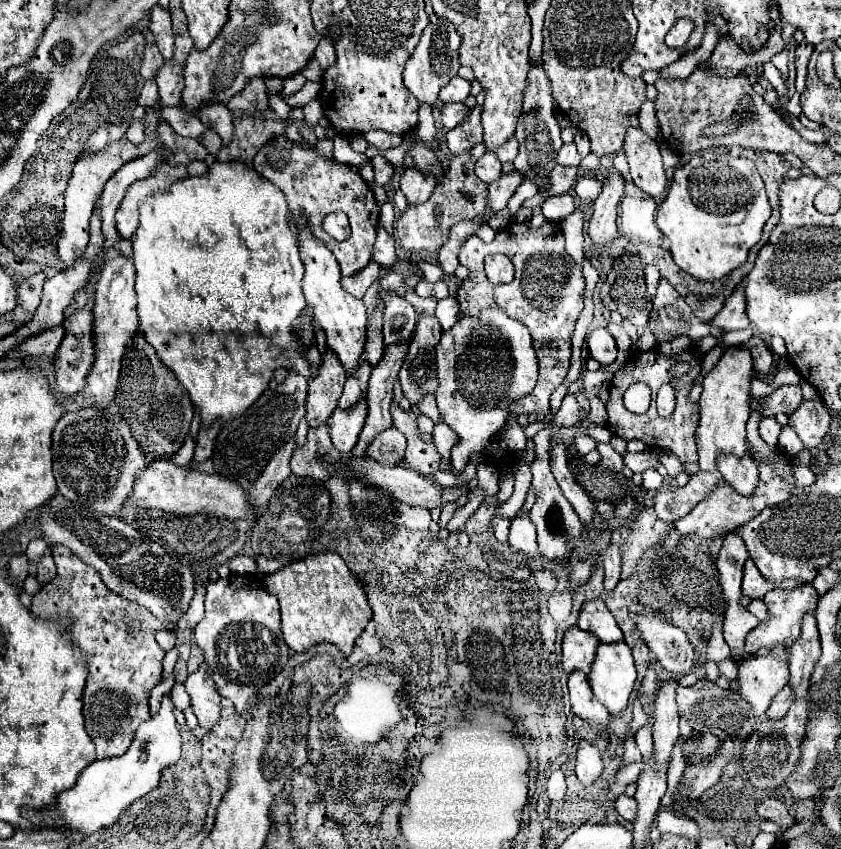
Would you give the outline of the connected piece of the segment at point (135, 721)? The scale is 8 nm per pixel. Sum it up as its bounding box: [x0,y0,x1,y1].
[30,545,204,759]

